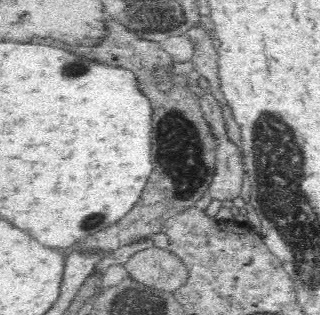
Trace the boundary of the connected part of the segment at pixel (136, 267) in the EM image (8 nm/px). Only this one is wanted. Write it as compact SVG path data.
M166 248L135 251L122 265L133 279L143 281L147 287L171 293L187 279L183 261Z

